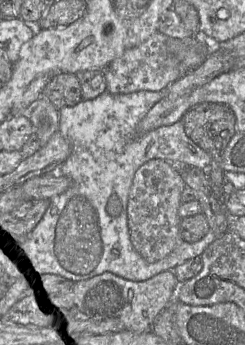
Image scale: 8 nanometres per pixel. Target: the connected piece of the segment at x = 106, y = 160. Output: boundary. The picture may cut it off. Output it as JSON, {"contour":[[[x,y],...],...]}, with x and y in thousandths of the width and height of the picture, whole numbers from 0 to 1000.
{"contour":[[[682,255],[649,264],[576,261],[518,272],[453,272],[429,264],[388,287],[335,290],[302,307],[237,319],[237,380],[286,412],[290,443],[241,481],[233,499],[282,516],[290,536],[265,557],[204,577],[200,600],[131,675],[65,707],[78,710],[78,730],[127,783],[151,791],[261,794],[298,817],[355,812],[424,788],[571,817],[665,786],[706,783],[771,751],[816,745],[878,699],[878,675],[857,664],[820,696],[788,704],[751,696],[682,745],[637,759],[596,757],[535,701],[518,594],[547,507],[576,478],[616,461],[665,461],[702,475],[763,475],[824,490],[853,510],[861,452],[759,391],[743,345],[588,391],[559,388],[571,351],[616,319],[624,301],[678,281],[678,272]]]}

